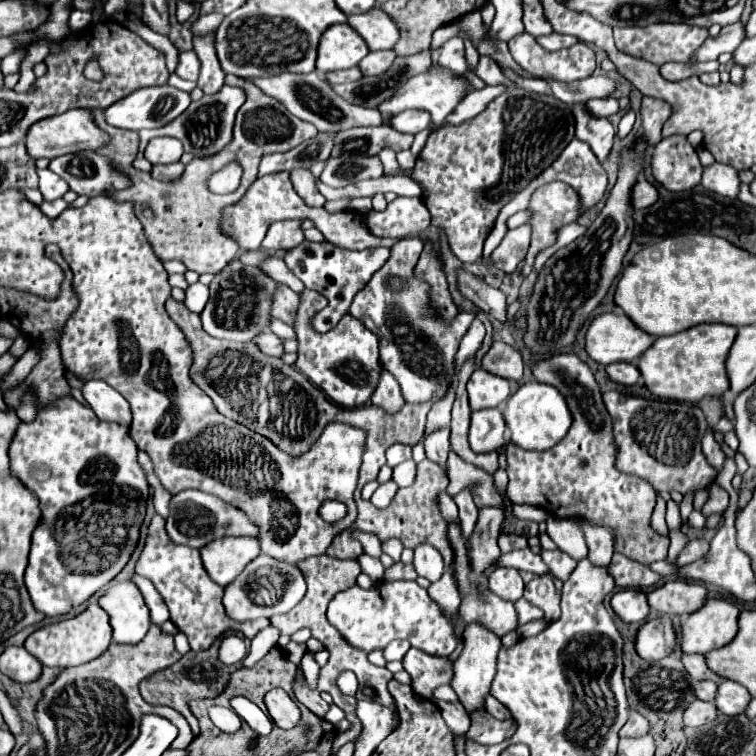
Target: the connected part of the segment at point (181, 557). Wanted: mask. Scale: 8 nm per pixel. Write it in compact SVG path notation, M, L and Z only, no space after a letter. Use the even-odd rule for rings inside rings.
M157 514L151 520L149 526L149 536L143 548L143 554L135 566L135 572L149 578L155 588L159 590L159 594L163 596L169 612L171 612L171 622L177 626L179 632L183 632L189 638L191 650L199 652L199 650L209 650L209 646L223 634L227 632L243 632L245 638L253 640L257 632L261 632L263 628L269 626L269 620L259 618L259 620L251 620L251 622L235 622L225 614L223 608L223 588L217 586L205 572L199 550L189 548L189 546L181 546L169 538L167 530L165 530L165 520Z

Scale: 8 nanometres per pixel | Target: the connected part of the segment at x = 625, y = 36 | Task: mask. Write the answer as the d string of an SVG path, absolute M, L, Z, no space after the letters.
M657 22L649 26L633 26L633 28L613 28L615 44L621 52L645 58L657 66L677 60L677 62L689 62L691 54L707 40L707 30L699 26L689 26L689 24L671 24L671 22Z

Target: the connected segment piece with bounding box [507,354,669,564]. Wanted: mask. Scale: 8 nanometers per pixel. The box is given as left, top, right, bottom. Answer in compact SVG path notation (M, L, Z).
M559 354L553 360L543 360L533 366L533 376L537 382L545 382L555 386L567 400L571 414L573 414L573 426L569 428L563 442L553 446L545 452L535 450L523 450L515 444L507 444L507 474L509 474L509 486L507 496L513 504L531 504L543 510L549 510L555 518L565 520L587 520L593 526L607 526L615 536L615 552L625 554L627 558L633 558L643 564L651 564L655 560L667 558L669 538L657 534L651 528L651 512L655 508L655 490L643 482L637 476L625 474L615 468L615 456L617 446L613 442L613 420L609 418L609 412L605 410L599 384L593 378L593 372L585 362L581 362L575 354Z

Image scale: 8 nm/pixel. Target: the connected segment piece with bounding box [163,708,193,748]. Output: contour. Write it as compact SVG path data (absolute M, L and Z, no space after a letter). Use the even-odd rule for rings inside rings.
M163 708L163 712L167 712L163 718L169 718L169 722L173 722L173 724L177 726L177 730L179 730L177 738L171 742L169 748L187 748L189 742L193 740L193 734L191 734L191 730L189 730L187 720L183 720L183 716L177 714L177 712L171 710L171 708Z

